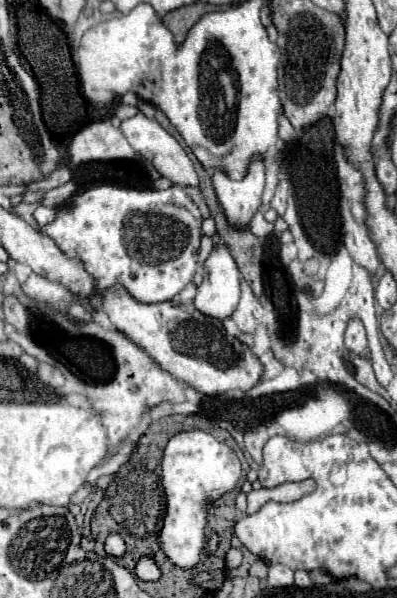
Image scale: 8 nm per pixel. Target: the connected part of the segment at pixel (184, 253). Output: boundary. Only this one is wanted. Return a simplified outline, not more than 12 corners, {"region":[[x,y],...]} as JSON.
{"region":[[95,183],[41,227],[93,277],[161,303],[193,281],[181,187]]}

